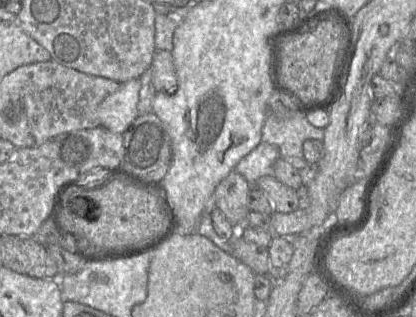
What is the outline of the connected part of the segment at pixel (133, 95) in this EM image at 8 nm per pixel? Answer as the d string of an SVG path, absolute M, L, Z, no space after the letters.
M139 78L122 83L97 109L97 122L112 133L123 134L139 116Z

